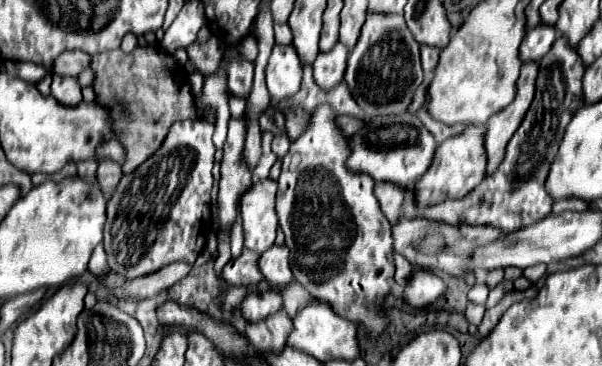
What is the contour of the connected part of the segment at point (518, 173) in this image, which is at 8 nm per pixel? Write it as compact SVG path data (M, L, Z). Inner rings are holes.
M557 39L551 47L551 51L541 59L541 69L537 77L537 93L535 99L509 141L507 155L501 161L501 167L493 173L487 175L481 185L465 195L463 199L449 201L433 207L427 207L425 211L419 211L417 205L413 203L413 193L411 187L405 193L403 201L403 215L407 219L429 219L429 221L445 221L449 225L461 225L461 223L471 223L471 225L491 225L501 229L503 233L513 233L521 227L527 227L531 223L537 223L539 219L547 217L553 207L553 199L549 199L545 191L545 179L549 175L549 167L557 155L557 149L563 139L565 127L575 115L575 111L583 105L583 89L581 89L581 79L585 73L585 65L577 51L567 47L565 39ZM449 209L449 215L447 215Z

